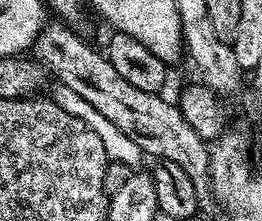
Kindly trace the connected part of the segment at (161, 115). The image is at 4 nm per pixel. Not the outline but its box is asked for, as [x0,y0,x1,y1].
[34,21,213,205]

